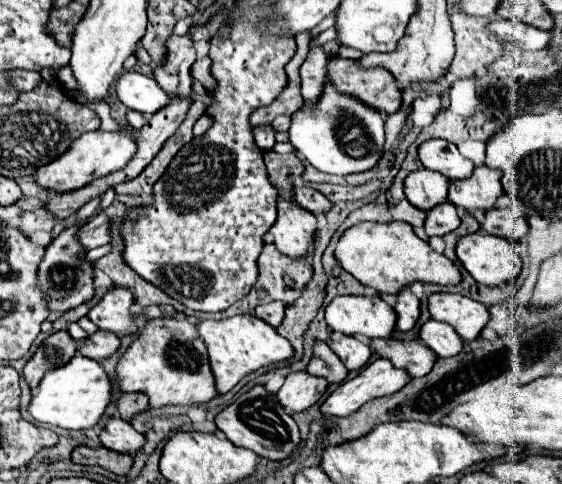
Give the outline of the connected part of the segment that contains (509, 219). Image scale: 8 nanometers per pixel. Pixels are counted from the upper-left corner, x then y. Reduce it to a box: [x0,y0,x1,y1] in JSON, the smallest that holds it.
[481,209,529,243]

